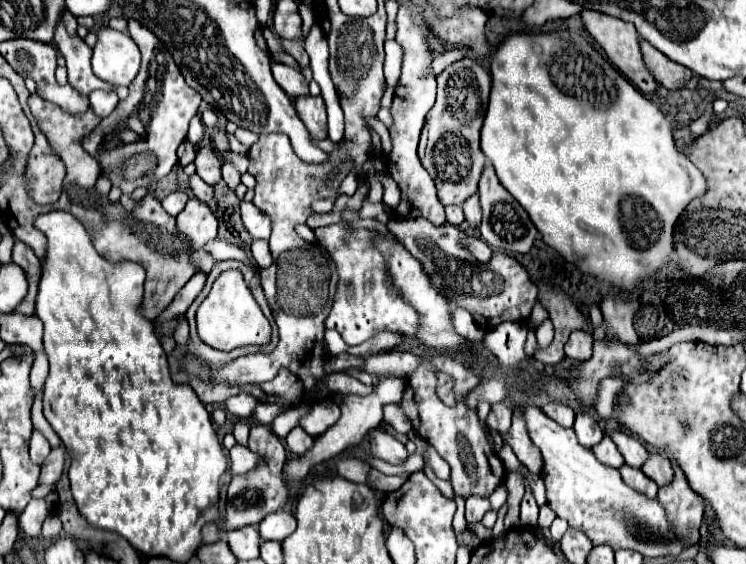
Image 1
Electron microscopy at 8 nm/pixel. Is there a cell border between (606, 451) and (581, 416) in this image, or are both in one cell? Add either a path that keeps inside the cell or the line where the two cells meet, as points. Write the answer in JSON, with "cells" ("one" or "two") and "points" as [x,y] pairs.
{"cells":"two","points":[[592,450],[596,445],[598,445],[598,443],[602,442],[602,439],[605,437],[605,435]]}

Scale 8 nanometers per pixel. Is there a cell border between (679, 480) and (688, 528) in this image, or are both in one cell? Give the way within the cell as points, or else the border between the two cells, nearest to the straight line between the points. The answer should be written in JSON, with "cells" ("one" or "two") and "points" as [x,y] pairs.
{"cells":"one","points":[[683,504]]}

